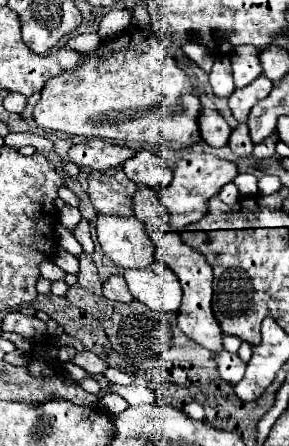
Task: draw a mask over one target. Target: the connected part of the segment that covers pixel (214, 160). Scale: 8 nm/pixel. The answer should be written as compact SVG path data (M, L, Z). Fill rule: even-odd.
M187 151L185 154L185 164L173 166L173 180L166 188L163 188L159 193L159 199L163 202L169 218L171 218L171 228L175 232L185 230L189 224L201 220L209 208L207 202L219 194L219 190L229 184L235 176L237 176L237 166L229 160L223 160L215 154L199 154L199 152ZM191 164L191 166L189 166Z

